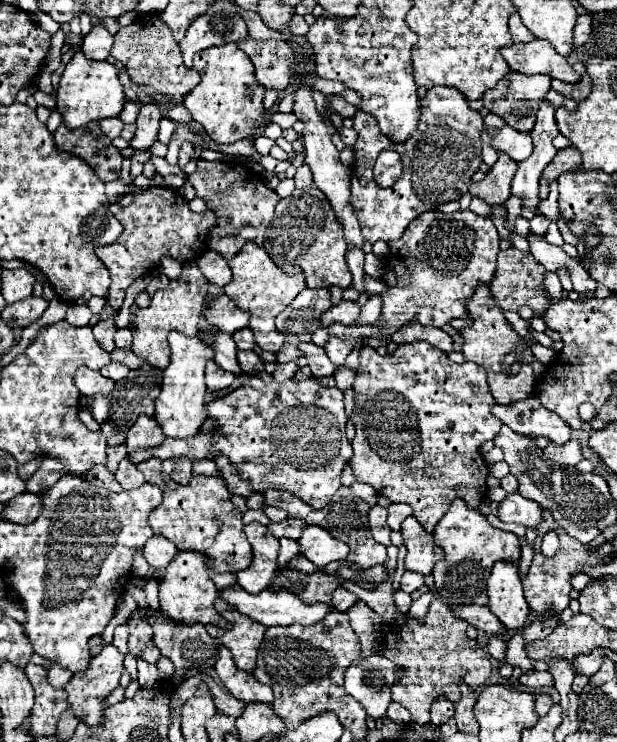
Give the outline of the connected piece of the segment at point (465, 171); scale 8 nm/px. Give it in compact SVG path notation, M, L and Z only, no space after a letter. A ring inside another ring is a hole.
M433 87L427 89L421 97L421 123L407 137L405 143L389 141L377 121L369 113L357 113L353 119L353 129L357 131L355 165L357 169L351 175L351 205L357 213L361 233L365 241L393 241L401 237L405 227L423 211L437 209L437 205L447 201L457 201L467 193L471 177L479 171L481 165L481 131L485 129L483 117L479 111L473 111L467 105L467 99L461 97L455 89ZM383 149L395 149L403 161L403 175L391 189L379 189L373 181L373 161Z

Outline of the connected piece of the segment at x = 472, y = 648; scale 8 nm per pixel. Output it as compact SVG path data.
M437 597L429 607L425 623L409 619L403 629L389 629L385 633L381 655L405 669L405 677L391 686L392 701L409 709L417 725L429 723L429 709L439 697L457 703L461 699L461 683L465 683L469 689L475 689L485 685L489 679L491 657L477 641L465 635L465 629L467 623L457 619L449 605Z

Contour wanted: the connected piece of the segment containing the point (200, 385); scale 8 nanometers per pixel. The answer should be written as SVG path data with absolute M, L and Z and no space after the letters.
M169 333L171 363L163 371L161 393L155 399L155 421L165 437L191 437L205 421L205 363L211 361L213 349L201 343L199 337L185 337L181 333Z

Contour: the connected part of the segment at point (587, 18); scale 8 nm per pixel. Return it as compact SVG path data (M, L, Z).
M585 13L575 23L575 29L573 29L573 45L575 47L583 45L589 39L589 33L591 33L591 15Z

